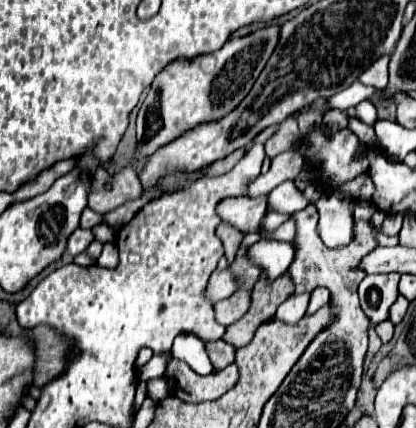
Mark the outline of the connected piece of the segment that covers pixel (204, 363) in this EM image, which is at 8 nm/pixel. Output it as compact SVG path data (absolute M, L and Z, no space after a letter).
M181 333L181 335L177 335L171 353L173 353L175 359L185 361L185 363L187 363L193 371L197 371L199 375L201 375L201 373L207 375L207 373L213 371L211 361L209 361L207 351L205 351L205 343L203 343L197 335L191 335L191 333Z

